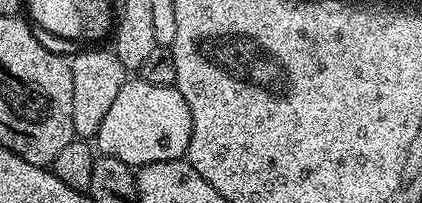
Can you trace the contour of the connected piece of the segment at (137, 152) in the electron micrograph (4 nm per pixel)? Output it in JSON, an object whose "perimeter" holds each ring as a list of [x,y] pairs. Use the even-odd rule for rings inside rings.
{"perimeter":[[[135,76],[124,82],[117,92],[117,97],[113,99],[105,120],[101,120],[101,128],[95,134],[93,142],[100,155],[116,157],[125,165],[138,168],[158,162],[180,161],[189,148],[192,128],[193,120],[189,112],[189,104],[185,104],[185,96],[181,96],[179,90],[176,90],[174,86],[149,84],[144,78]]]}

